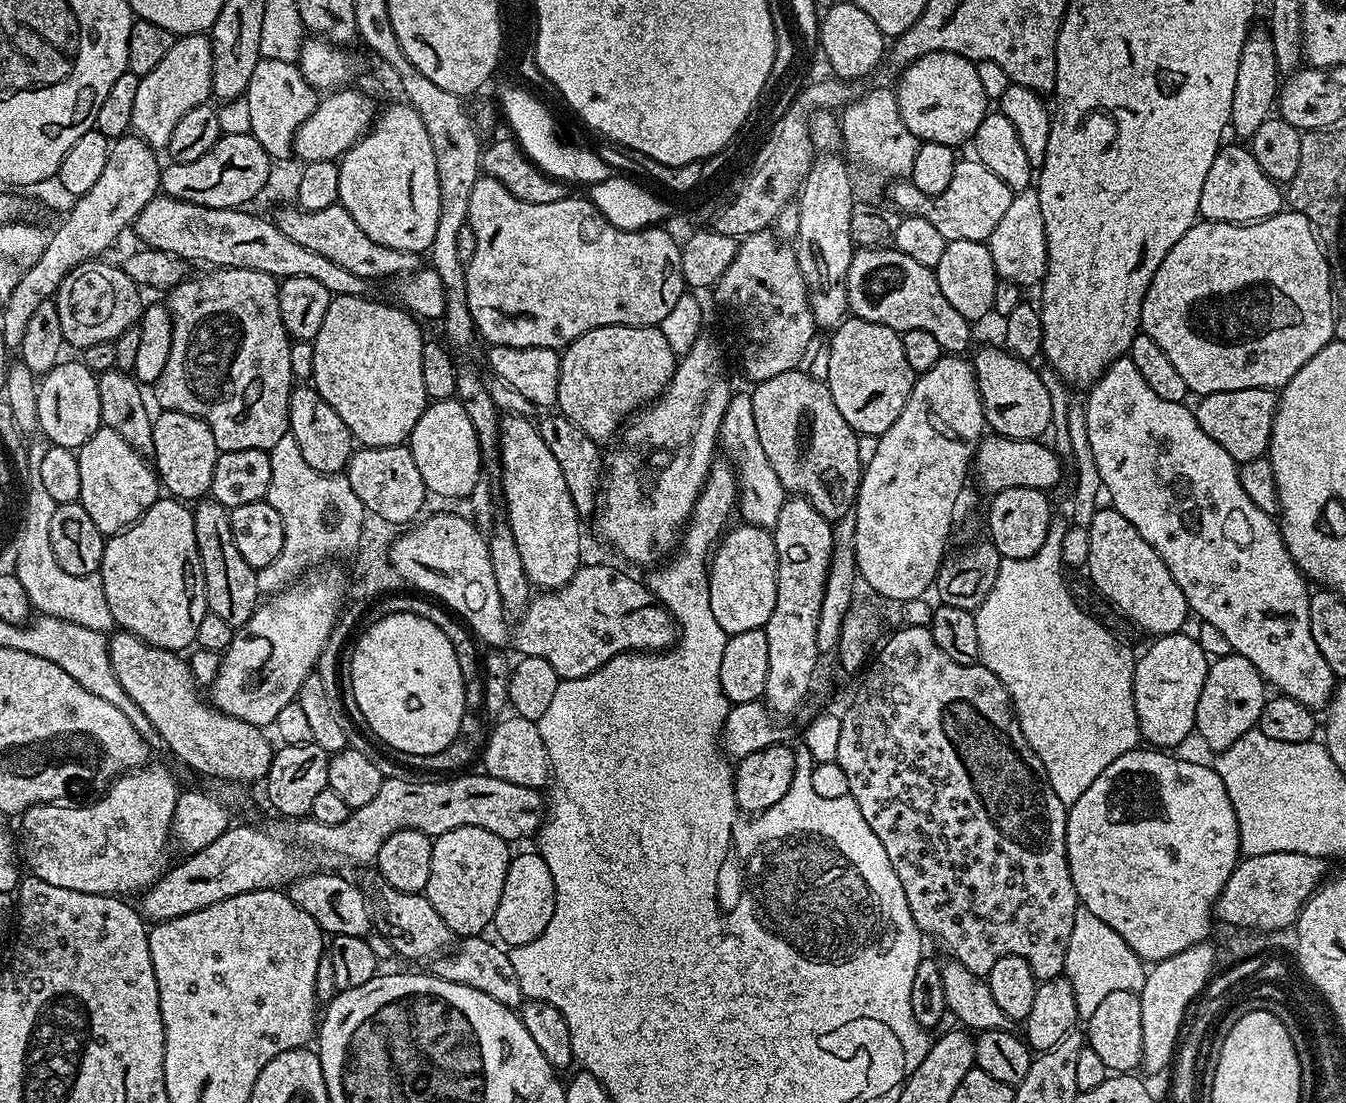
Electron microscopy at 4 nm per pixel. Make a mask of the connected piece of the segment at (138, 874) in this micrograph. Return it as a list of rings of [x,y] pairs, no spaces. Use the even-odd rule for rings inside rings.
[[[152,762],[117,776],[99,798],[81,803],[84,804],[81,808],[64,808],[68,806],[63,803],[35,804],[19,817],[18,840],[22,845],[23,859],[24,856],[28,859],[27,871],[42,882],[50,882],[50,886],[66,886],[66,890],[82,890],[86,894],[120,896],[128,894],[124,892],[143,893],[169,867],[168,844],[177,795],[175,778]]]

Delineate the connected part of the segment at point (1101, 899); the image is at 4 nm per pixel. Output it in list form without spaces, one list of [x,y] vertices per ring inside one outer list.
[[[1148,746],[1135,748],[1132,752],[1122,754],[1068,808],[1068,821],[1066,822],[1066,854],[1068,855],[1068,865],[1070,866],[1070,878],[1074,882],[1076,899],[1090,914],[1102,918],[1106,926],[1118,930],[1122,938],[1138,954],[1140,959],[1145,962],[1155,962],[1165,960],[1182,950],[1192,948],[1196,944],[1207,941],[1208,931],[1212,928],[1214,921],[1214,909],[1216,901],[1226,886],[1227,879],[1230,878],[1231,872],[1242,859],[1240,850],[1240,831],[1238,830],[1238,818],[1234,814],[1234,806],[1230,802],[1230,794],[1226,794],[1226,786],[1222,778],[1216,773],[1215,767],[1204,764],[1195,764],[1192,760],[1179,760],[1176,754],[1169,754],[1164,750],[1153,750]]]

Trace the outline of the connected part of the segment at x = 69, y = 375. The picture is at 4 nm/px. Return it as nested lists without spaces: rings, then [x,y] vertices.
[[[79,359],[67,360],[55,364],[39,381],[36,389],[37,422],[49,445],[78,450],[102,427],[97,373],[90,371]]]

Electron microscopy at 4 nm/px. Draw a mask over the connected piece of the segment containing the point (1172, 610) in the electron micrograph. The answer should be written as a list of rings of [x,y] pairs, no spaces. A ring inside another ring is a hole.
[[[1111,506],[1100,509],[1097,507],[1093,511],[1092,520],[1086,525],[1086,532],[1088,532],[1088,576],[1092,579],[1093,586],[1126,619],[1133,620],[1142,631],[1149,632],[1149,637],[1159,638],[1181,631],[1188,616],[1190,617],[1186,594],[1182,594],[1182,586],[1174,582],[1170,570],[1166,570],[1166,562],[1162,562],[1154,546],[1150,546],[1150,542],[1146,542],[1146,538],[1142,538],[1142,534],[1138,534],[1138,530],[1134,530],[1134,526],[1126,522],[1126,518],[1122,518],[1122,514],[1118,514],[1118,510]]]

